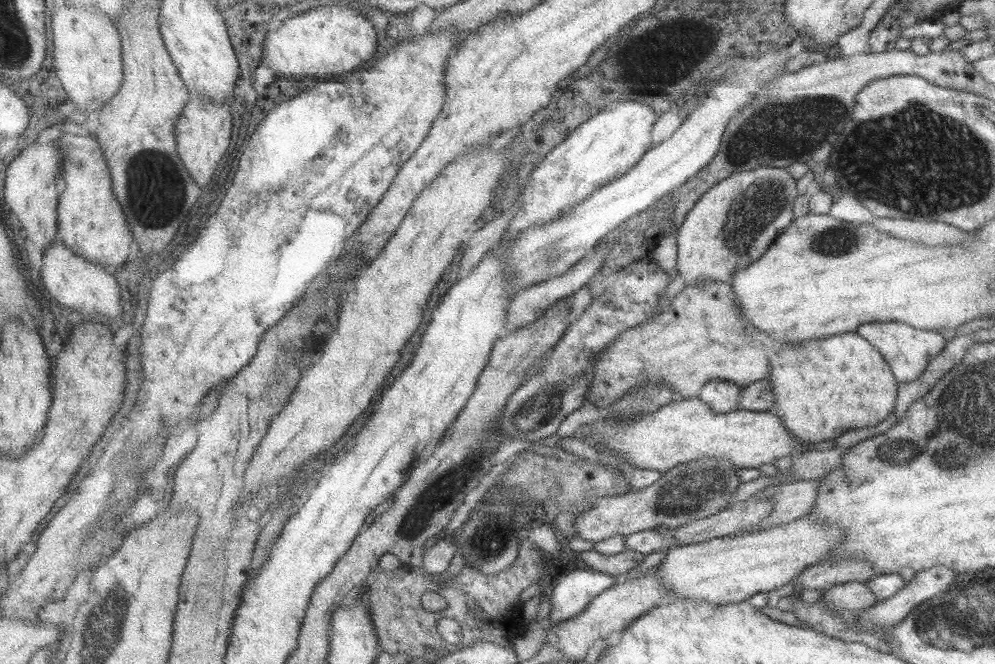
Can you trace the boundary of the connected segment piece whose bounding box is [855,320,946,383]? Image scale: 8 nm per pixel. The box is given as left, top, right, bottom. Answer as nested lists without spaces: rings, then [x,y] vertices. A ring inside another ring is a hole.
[[[871,321],[860,324],[856,329],[863,340],[874,346],[886,360],[898,383],[915,380],[923,372],[930,358],[933,358],[945,346],[945,338],[937,331],[916,329],[899,321]]]

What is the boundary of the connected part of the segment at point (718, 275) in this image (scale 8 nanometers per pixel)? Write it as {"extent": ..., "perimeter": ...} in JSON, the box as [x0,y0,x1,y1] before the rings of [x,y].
{"extent":[676,166,797,285],"perimeter":[[[761,166],[755,170],[739,170],[727,178],[713,184],[705,194],[693,204],[684,216],[676,234],[676,269],[685,285],[698,285],[703,281],[723,281],[730,284],[731,275],[736,270],[746,268],[767,250],[769,244],[783,233],[791,224],[793,202],[797,197],[797,188],[793,176],[787,168]]]}

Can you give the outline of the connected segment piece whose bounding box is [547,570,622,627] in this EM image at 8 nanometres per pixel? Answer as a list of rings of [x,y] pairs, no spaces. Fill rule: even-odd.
[[[573,570],[567,576],[556,577],[556,586],[552,590],[551,613],[547,627],[558,626],[582,614],[587,603],[599,592],[603,592],[622,577],[616,576],[611,580],[610,574]]]

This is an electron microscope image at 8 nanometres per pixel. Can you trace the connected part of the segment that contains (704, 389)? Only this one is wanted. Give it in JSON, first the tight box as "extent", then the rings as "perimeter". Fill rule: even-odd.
{"extent":[698,380,741,413],"perimeter":[[[709,380],[700,388],[698,399],[717,413],[726,413],[738,408],[741,387],[724,380]]]}

